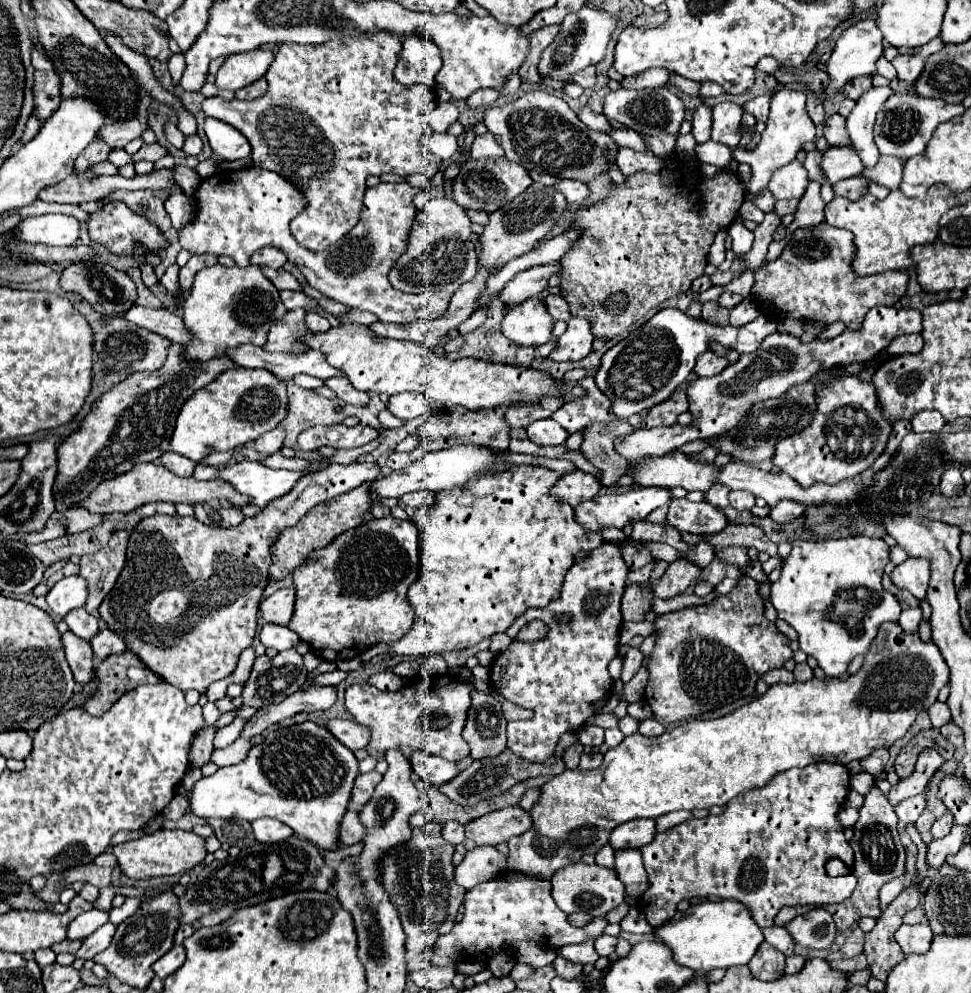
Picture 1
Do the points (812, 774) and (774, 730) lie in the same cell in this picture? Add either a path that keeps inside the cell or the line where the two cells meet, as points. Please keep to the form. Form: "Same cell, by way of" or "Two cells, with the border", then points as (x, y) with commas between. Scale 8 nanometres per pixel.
Two cells, with the border (753, 789), (766, 787), (775, 775), (783, 771), (794, 768), (802, 769), (819, 761), (830, 761), (847, 766)

